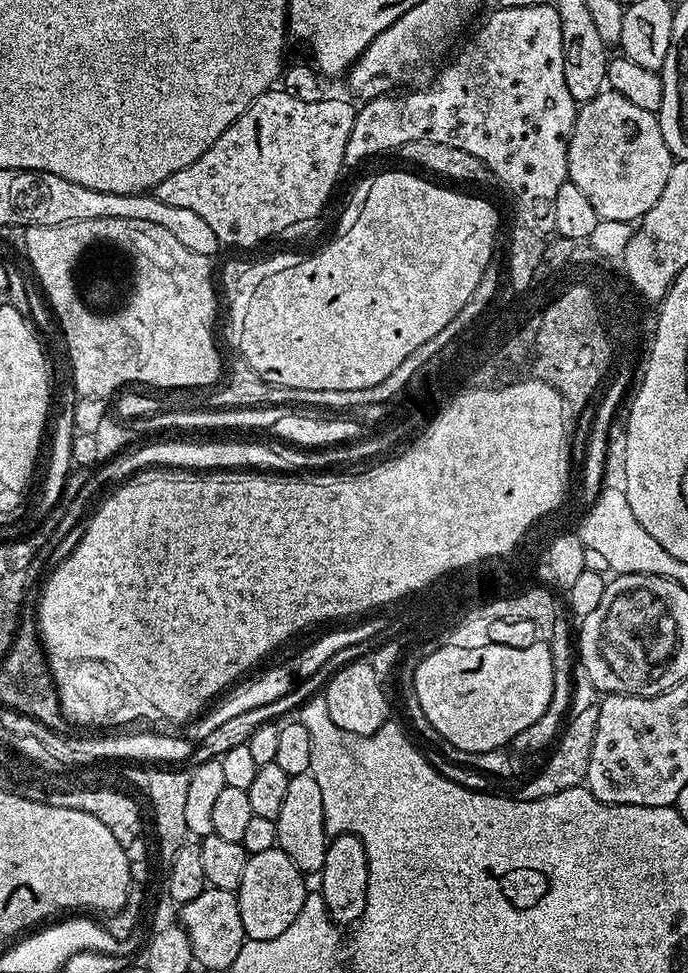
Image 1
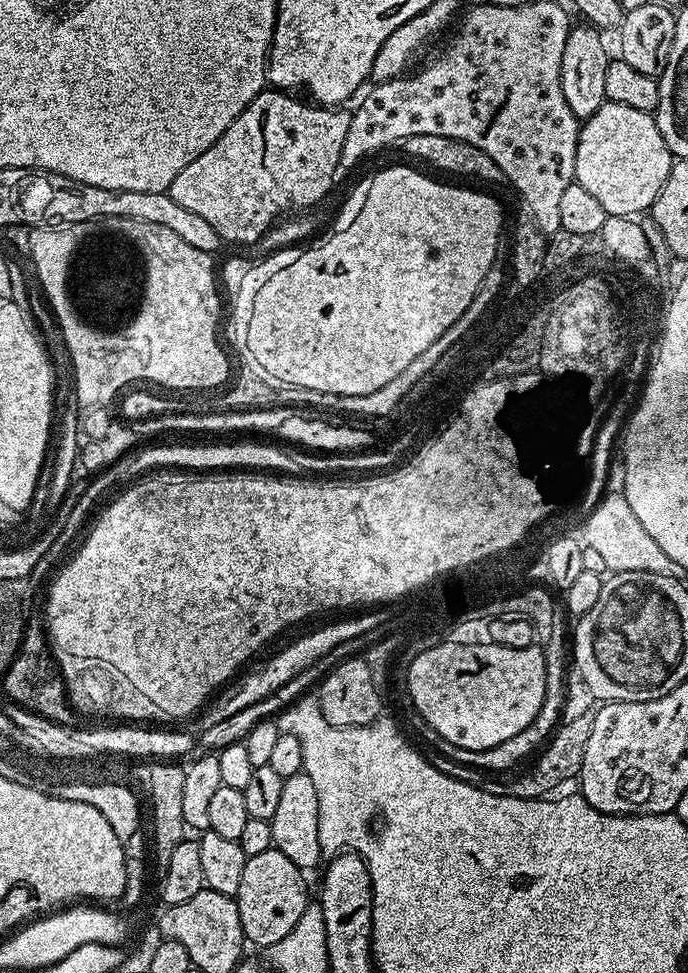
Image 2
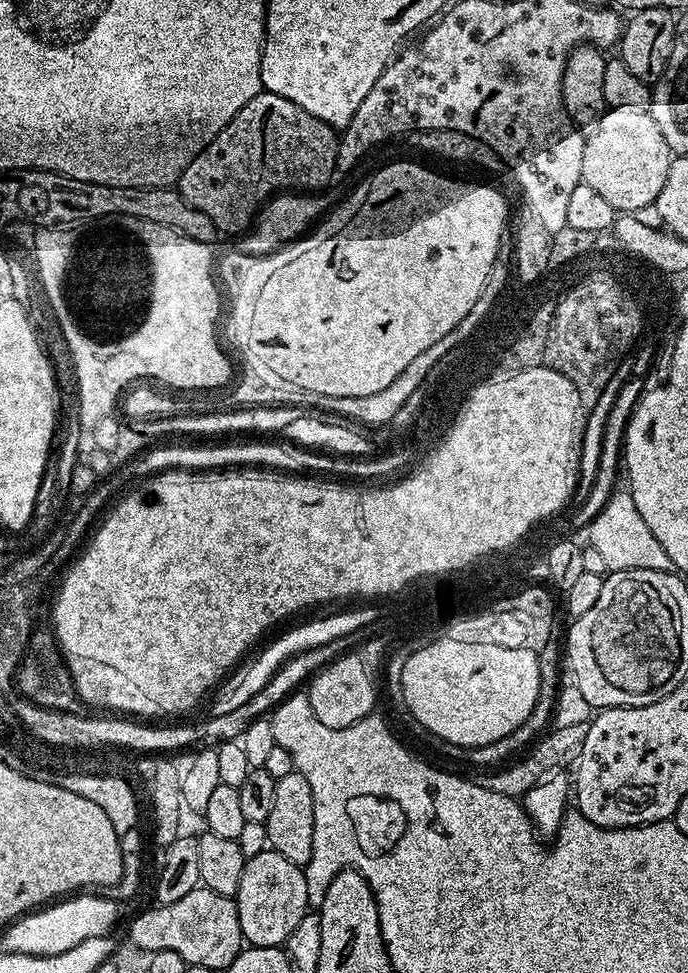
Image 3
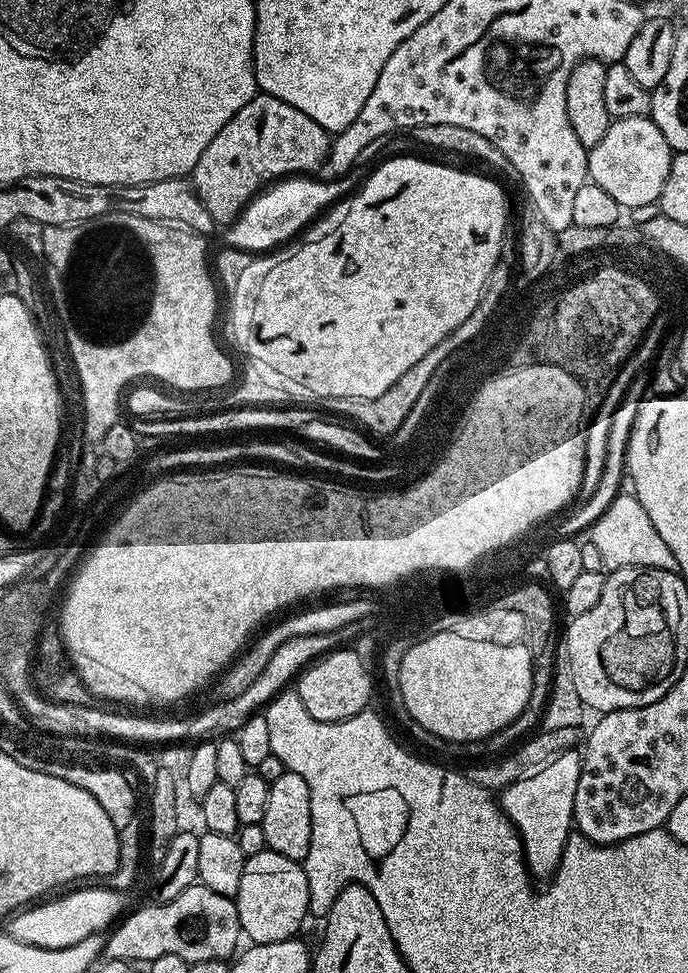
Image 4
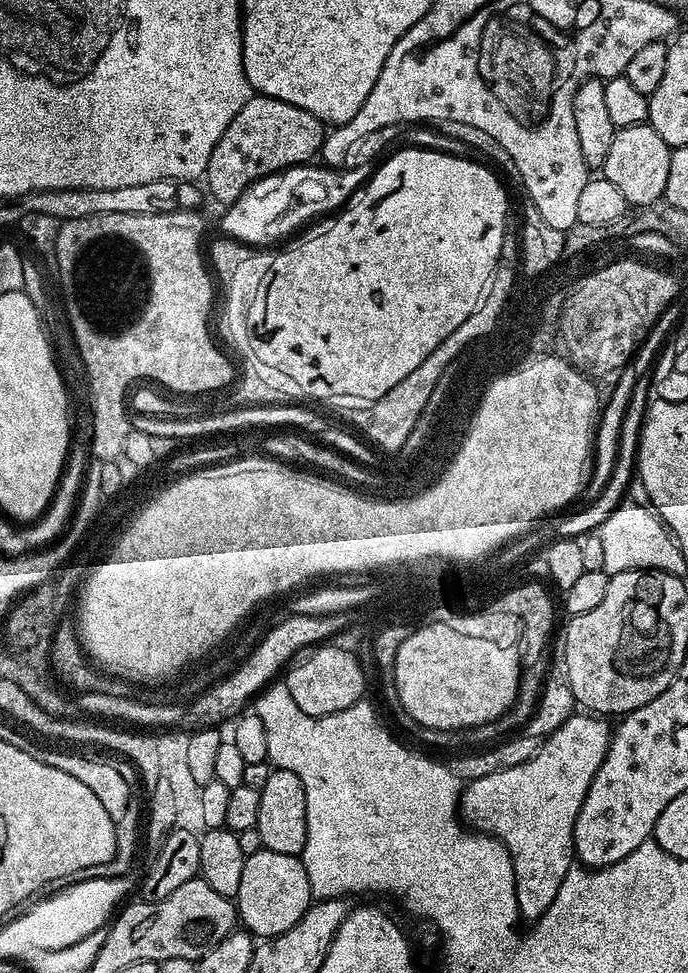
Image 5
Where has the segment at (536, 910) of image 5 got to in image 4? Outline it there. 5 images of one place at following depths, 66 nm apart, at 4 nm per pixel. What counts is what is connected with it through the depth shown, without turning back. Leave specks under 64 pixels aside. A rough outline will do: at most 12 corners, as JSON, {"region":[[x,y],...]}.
{"region":[[560,752],[499,793],[529,877],[556,875],[582,756]]}

